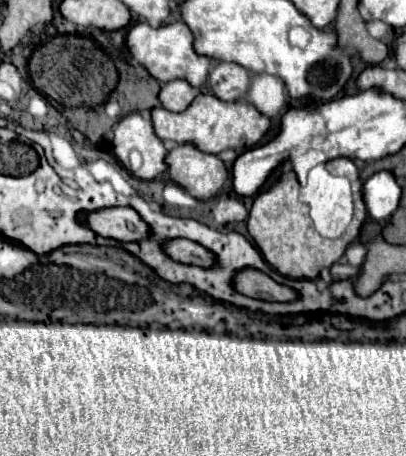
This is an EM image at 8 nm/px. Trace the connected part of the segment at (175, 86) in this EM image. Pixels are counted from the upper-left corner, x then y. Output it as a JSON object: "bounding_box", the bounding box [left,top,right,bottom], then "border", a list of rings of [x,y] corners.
{"bounding_box":[159,81,201,111],"border":[[[169,81],[169,83],[163,83],[161,85],[161,91],[159,91],[159,101],[161,101],[161,107],[169,109],[169,111],[185,111],[189,107],[189,103],[195,99],[195,95],[199,95],[201,89],[195,89],[191,87],[187,81]]]}

